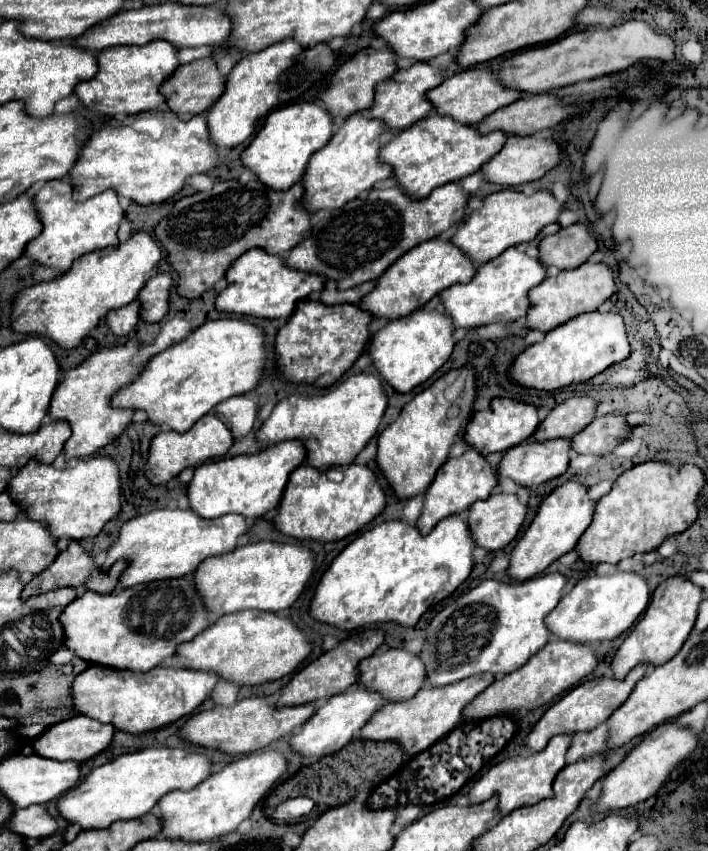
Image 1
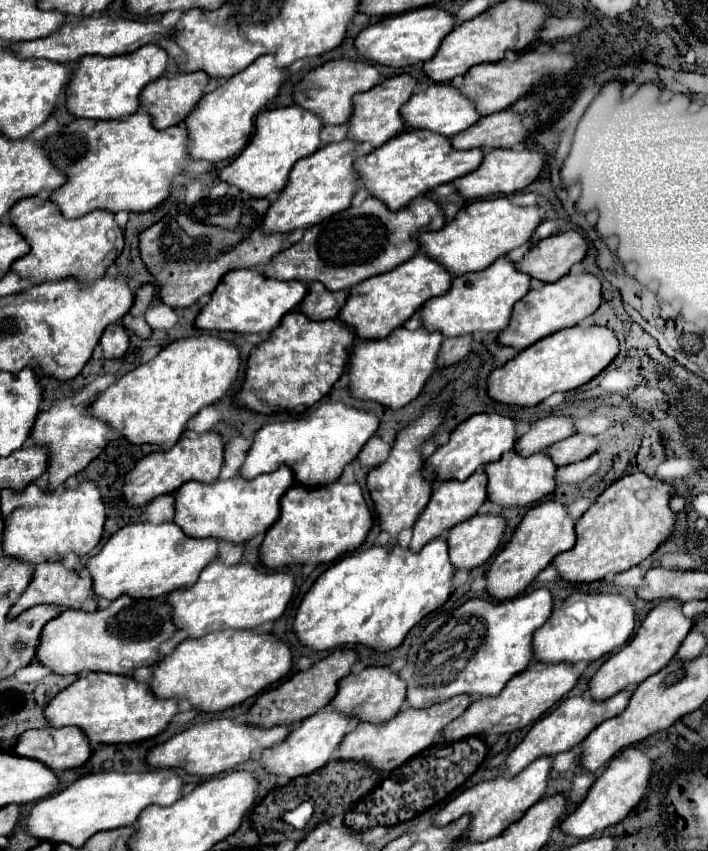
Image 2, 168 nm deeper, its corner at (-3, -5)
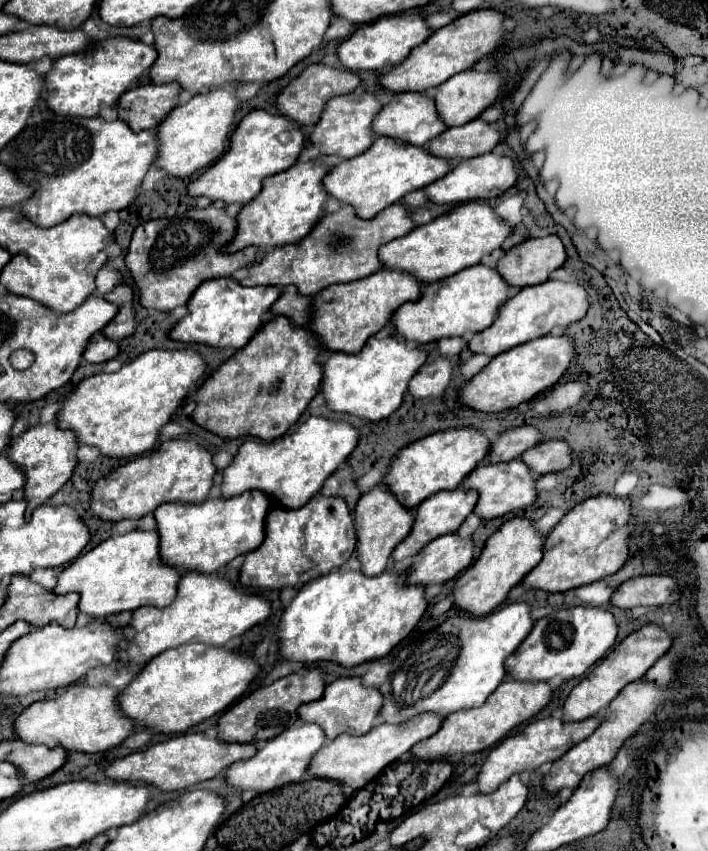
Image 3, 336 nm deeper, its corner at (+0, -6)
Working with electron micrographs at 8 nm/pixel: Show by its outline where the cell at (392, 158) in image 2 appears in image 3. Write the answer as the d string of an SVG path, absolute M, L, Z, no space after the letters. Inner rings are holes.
M379 136L367 152L337 164L329 176L323 178L323 186L327 186L327 192L337 200L351 204L357 216L371 220L387 206L399 202L405 194L433 184L447 172L451 172L451 160L431 156L431 152L427 152L423 146L401 144L399 140Z

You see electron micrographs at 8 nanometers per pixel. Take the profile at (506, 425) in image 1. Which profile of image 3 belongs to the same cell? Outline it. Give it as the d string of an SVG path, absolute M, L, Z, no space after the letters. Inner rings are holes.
M449 428L445 432L435 432L423 440L417 440L403 448L391 466L391 472L383 480L391 488L391 492L409 508L421 504L427 496L439 490L453 490L457 488L465 476L485 460L491 442L481 434L481 430L469 428Z

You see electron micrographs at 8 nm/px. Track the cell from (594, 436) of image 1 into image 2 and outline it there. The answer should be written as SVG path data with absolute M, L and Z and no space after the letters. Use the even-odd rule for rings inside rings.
M572 435L556 445L550 445L546 449L546 455L556 463L556 467L568 465L568 463L576 463L582 461L586 457L590 457L594 451L598 449L598 441L592 435Z

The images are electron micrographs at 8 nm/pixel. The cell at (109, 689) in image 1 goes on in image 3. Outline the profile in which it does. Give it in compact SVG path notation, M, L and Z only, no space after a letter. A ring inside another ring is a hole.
M77 684L67 688L65 694L53 700L41 700L31 704L15 720L17 736L31 744L61 744L65 750L77 752L107 752L119 746L137 728L119 708L119 690L107 684L87 686Z

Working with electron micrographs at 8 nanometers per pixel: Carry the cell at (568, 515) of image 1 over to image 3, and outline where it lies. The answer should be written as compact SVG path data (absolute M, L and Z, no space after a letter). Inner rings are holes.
M511 518L507 520L487 542L481 556L469 566L455 582L453 598L455 604L475 616L483 616L499 608L513 586L517 586L527 572L531 572L543 558L545 536L539 532L537 522L531 518Z

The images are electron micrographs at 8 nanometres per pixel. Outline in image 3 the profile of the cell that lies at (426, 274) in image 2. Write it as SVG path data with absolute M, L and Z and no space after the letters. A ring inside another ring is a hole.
M387 270L375 272L363 280L347 282L347 284L333 284L319 292L313 300L313 322L311 330L321 338L321 344L329 350L337 352L359 352L367 338L377 334L385 324L391 322L395 310L405 302L415 302L421 298L421 282L401 270Z

